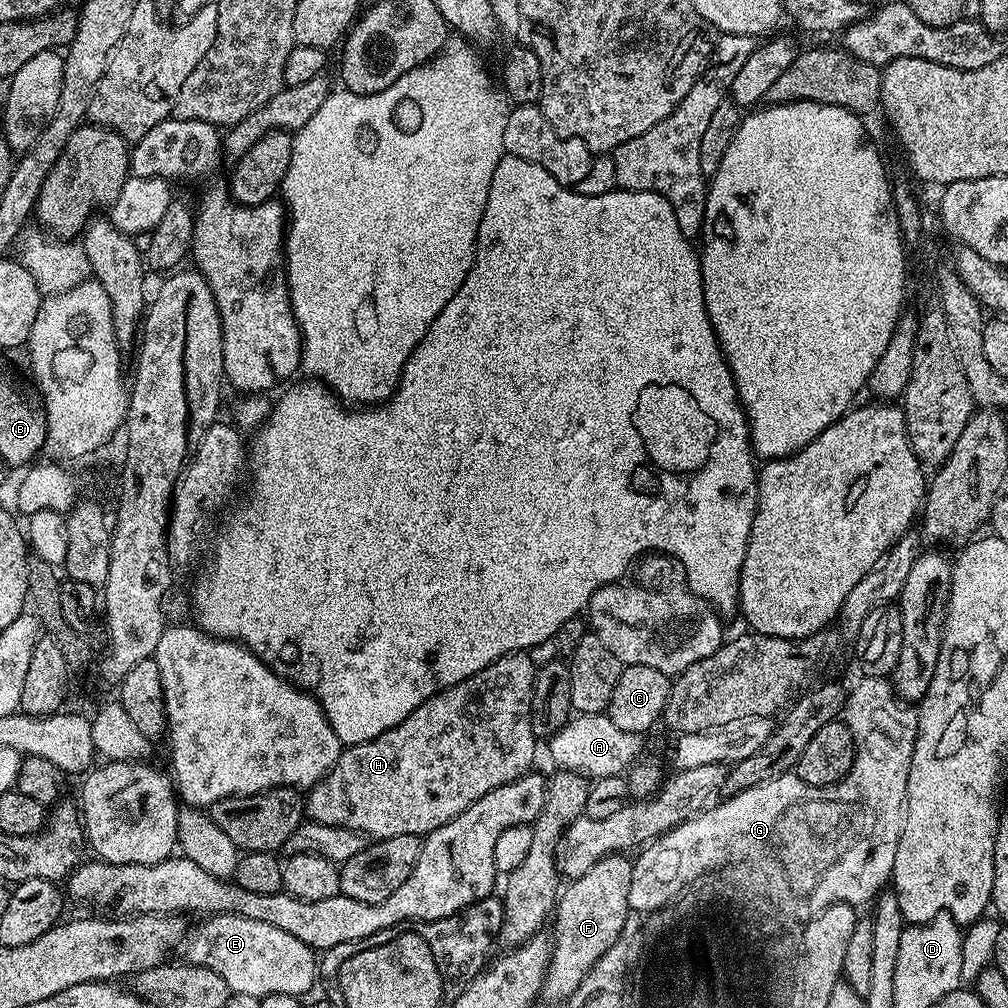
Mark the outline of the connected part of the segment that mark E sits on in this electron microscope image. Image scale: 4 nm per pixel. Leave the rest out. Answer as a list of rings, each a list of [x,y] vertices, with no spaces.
[[[215,913],[214,915],[205,917],[202,924],[196,925],[191,929],[191,932],[185,937],[185,943],[182,948],[182,952],[185,952],[184,956],[187,963],[204,965],[208,969],[213,970],[235,995],[250,996],[256,999],[264,999],[270,994],[286,994],[287,996],[303,997],[305,993],[318,982],[319,975],[319,961],[315,949],[310,948],[304,942],[299,942],[298,938],[294,938],[292,934],[287,934],[284,930],[279,930],[278,927],[270,925],[268,922],[259,922],[257,919],[246,918],[242,915],[234,915],[232,913]]]

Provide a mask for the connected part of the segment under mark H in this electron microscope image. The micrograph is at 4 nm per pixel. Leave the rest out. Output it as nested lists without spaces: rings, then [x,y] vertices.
[[[510,652],[508,655],[490,662],[490,666],[478,670],[478,674],[474,674],[470,678],[466,678],[449,688],[440,689],[429,700],[422,702],[422,706],[418,706],[418,710],[414,710],[414,714],[410,714],[405,720],[398,722],[398,726],[378,734],[378,738],[374,738],[370,742],[347,745],[341,751],[338,762],[334,765],[331,772],[322,777],[307,793],[307,815],[311,819],[317,820],[319,824],[346,826],[352,831],[376,840],[385,840],[395,836],[419,836],[423,838],[428,833],[446,826],[446,822],[458,818],[458,814],[462,814],[470,806],[474,806],[474,802],[478,802],[478,798],[482,798],[482,794],[490,794],[490,790],[498,790],[498,786],[506,786],[520,776],[528,775],[529,772],[533,771],[535,765],[532,763],[536,760],[536,744],[538,744],[538,738],[532,733],[532,699],[534,698],[536,670],[537,667],[532,664],[528,654],[524,652]]]

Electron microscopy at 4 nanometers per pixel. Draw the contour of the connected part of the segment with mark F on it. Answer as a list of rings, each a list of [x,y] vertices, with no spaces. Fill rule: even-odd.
[[[624,854],[603,856],[586,874],[577,876],[567,881],[566,887],[559,893],[554,909],[554,947],[552,960],[548,964],[548,973],[544,979],[543,999],[563,1001],[564,997],[578,990],[582,978],[606,954],[610,946],[617,942],[622,926],[629,918],[628,895],[630,894],[630,878],[632,877],[632,860]]]

